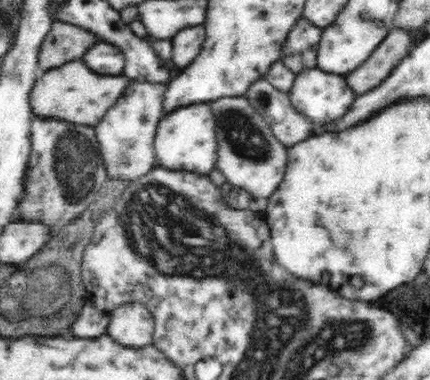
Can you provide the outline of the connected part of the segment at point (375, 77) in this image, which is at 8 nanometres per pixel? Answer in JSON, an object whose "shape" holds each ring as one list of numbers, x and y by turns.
{"shape":[[394,27,362,63,343,75,356,96,376,87,413,49,412,38,405,29]]}

